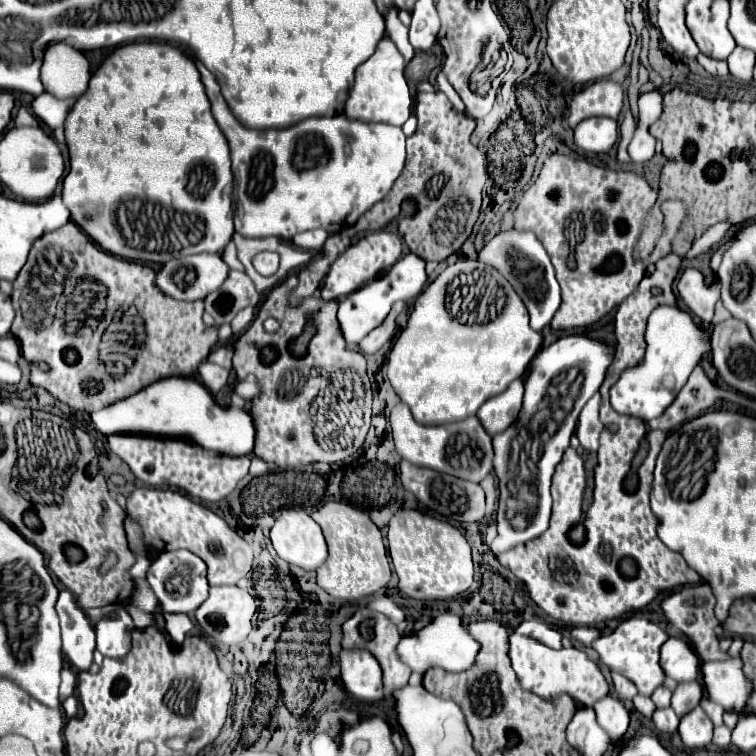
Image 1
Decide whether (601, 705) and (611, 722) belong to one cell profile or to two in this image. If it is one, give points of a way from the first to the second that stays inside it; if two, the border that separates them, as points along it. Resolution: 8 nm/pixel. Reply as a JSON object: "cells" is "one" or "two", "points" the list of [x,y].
{"cells":"one","points":[[605,716]]}

